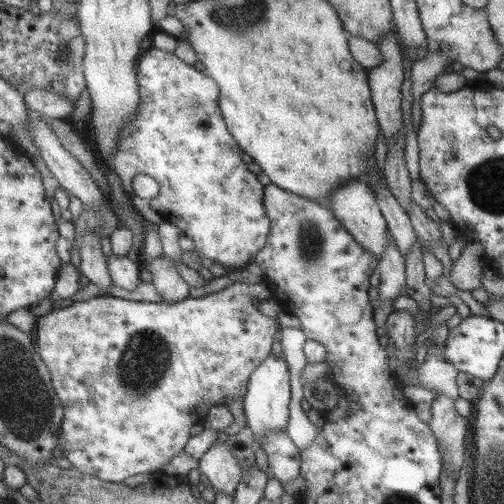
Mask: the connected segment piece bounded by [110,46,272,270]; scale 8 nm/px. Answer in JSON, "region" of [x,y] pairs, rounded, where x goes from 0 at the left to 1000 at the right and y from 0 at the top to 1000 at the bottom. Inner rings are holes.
{"region":[[[302,91],[282,103],[276,119],[274,159],[278,206],[274,224],[250,240],[236,270],[236,294],[218,317],[222,337],[238,351],[244,371],[258,383],[272,345],[292,345],[313,361],[317,379],[300,407],[325,440],[353,448],[361,464],[381,472],[385,496],[411,520],[435,520],[478,536],[488,530],[528,484],[540,438],[524,403],[524,367],[476,313],[468,278],[448,258],[435,214],[431,163],[407,141],[369,127],[349,107],[323,103]]]}

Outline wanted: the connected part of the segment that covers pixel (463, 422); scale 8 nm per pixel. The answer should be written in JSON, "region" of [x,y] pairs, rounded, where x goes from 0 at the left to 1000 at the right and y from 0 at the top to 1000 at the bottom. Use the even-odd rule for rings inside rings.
{"region":[[[869,784],[855,798],[857,804],[857,837],[853,849],[861,865],[871,877],[873,905],[877,905],[877,925],[889,925],[901,937],[901,952],[905,954],[917,937],[921,925],[921,887],[923,865],[933,849],[933,829],[915,825],[905,808],[901,808],[901,792],[889,786]]]}

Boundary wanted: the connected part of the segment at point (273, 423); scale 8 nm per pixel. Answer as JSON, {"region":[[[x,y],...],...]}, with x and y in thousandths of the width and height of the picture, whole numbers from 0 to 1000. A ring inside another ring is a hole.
{"region":[[[558,702],[524,714],[494,750],[490,780],[482,786],[482,815],[490,843],[500,851],[506,875],[514,877],[534,853],[567,855],[575,833],[577,758],[571,720]]]}

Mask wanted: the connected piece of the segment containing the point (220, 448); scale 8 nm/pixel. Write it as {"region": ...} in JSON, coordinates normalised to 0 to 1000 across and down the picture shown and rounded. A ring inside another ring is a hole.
{"region":[[[425,871],[413,897],[401,905],[393,933],[407,944],[425,972],[452,988],[464,988],[478,952],[480,929],[448,879]]]}

